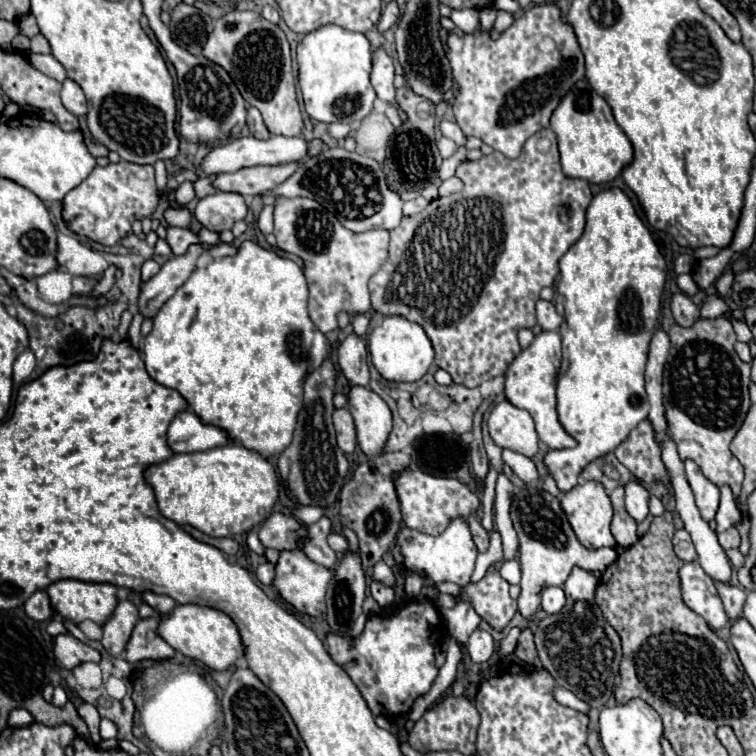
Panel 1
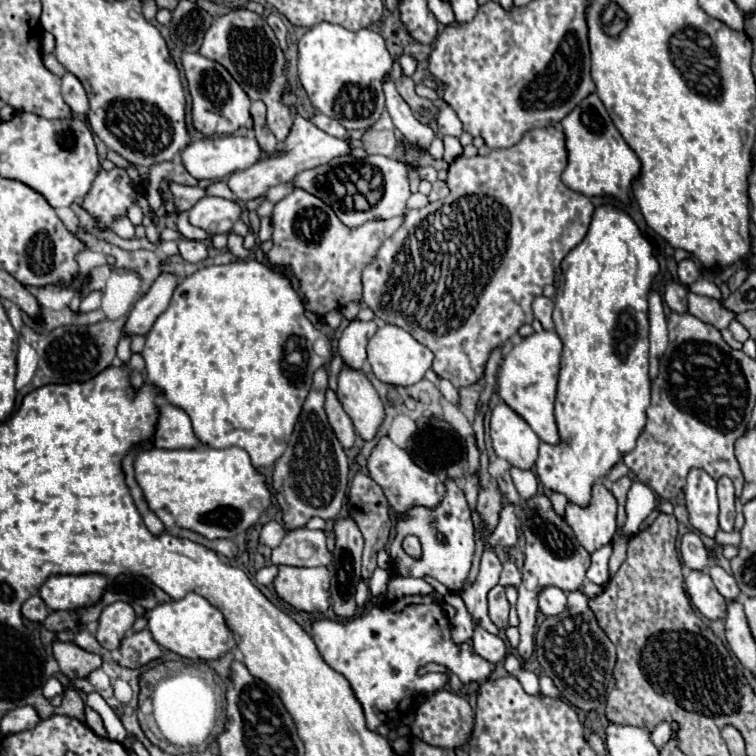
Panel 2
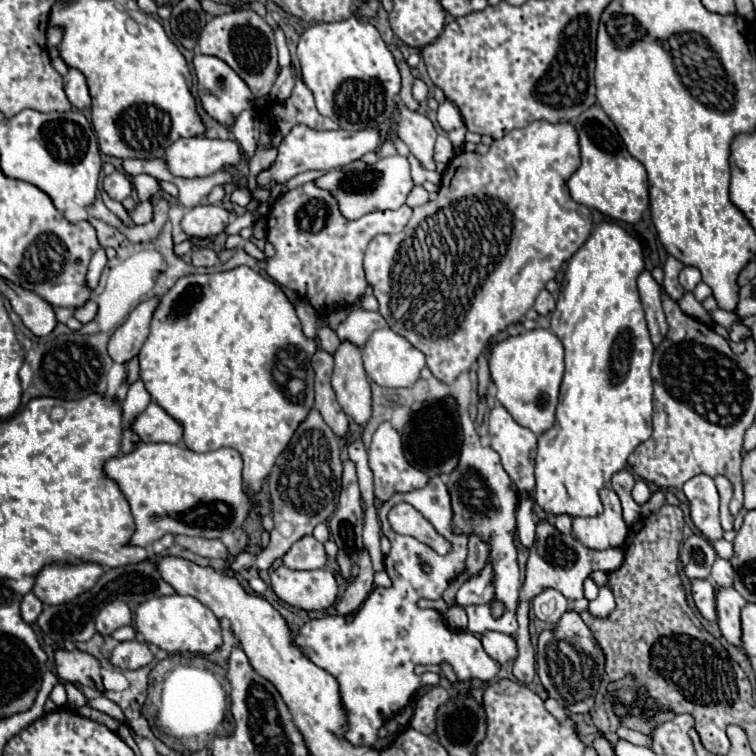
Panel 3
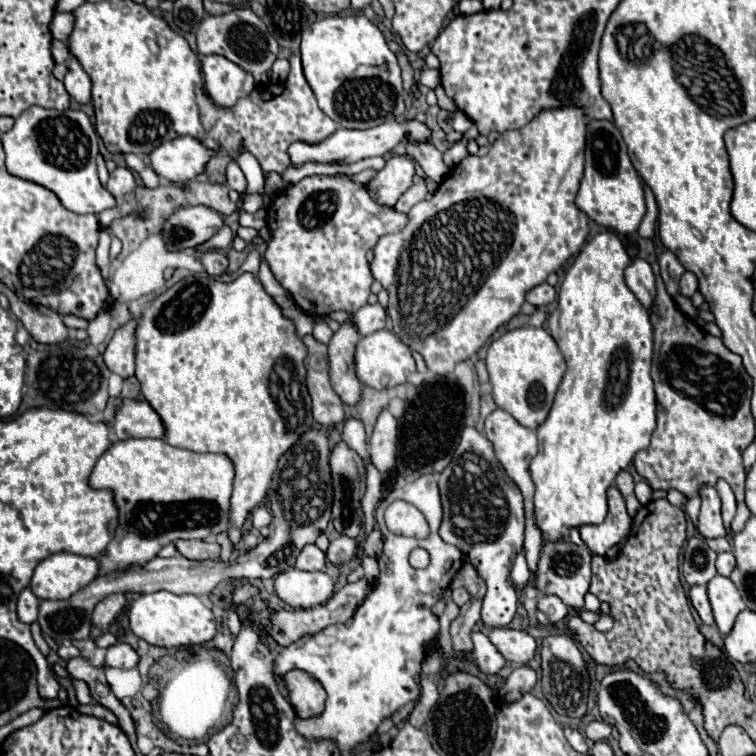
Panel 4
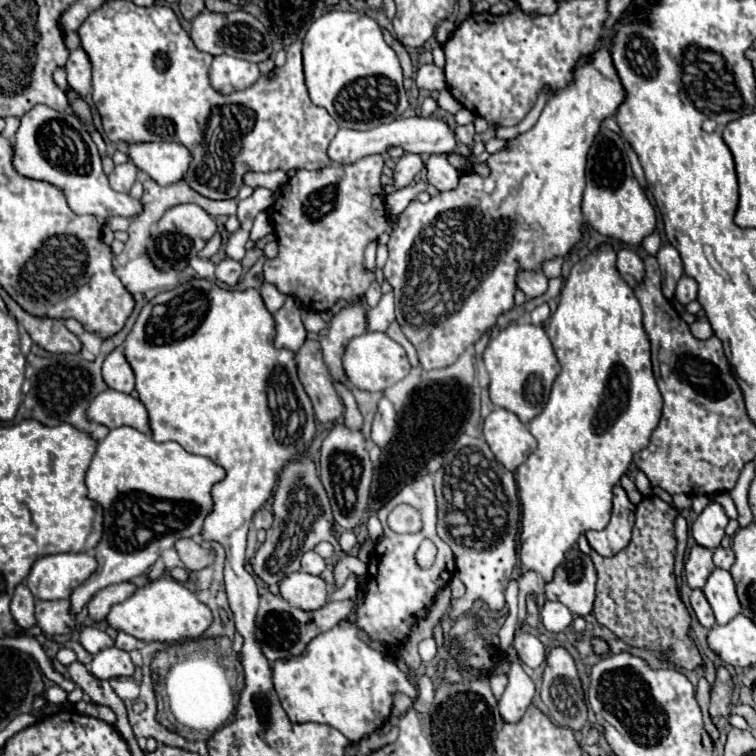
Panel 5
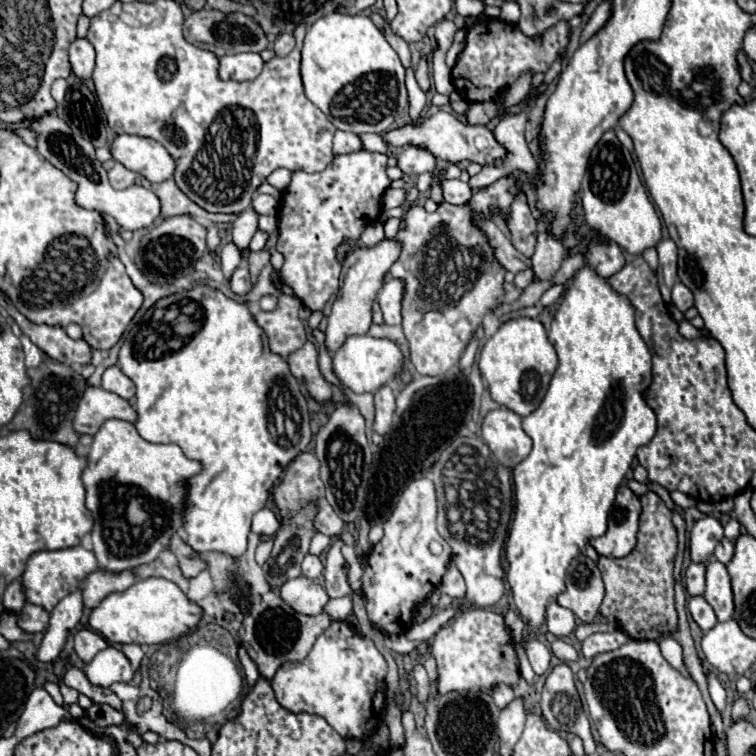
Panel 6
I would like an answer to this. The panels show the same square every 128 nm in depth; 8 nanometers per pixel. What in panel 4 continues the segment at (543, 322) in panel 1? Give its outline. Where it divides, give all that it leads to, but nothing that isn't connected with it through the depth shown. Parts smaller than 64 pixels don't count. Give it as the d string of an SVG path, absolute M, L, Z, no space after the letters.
M542 282L526 294L526 300L534 306L546 306L546 304L554 302L554 288L548 282Z

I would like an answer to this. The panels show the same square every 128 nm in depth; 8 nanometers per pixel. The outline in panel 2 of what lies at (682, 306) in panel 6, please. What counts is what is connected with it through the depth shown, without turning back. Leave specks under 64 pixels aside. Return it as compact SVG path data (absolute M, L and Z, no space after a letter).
M686 258L686 260L682 260L682 262L678 264L678 280L680 280L684 286L690 286L690 284L696 282L700 276L702 276L702 272L700 272L700 268L698 268L698 264L696 264L694 260Z

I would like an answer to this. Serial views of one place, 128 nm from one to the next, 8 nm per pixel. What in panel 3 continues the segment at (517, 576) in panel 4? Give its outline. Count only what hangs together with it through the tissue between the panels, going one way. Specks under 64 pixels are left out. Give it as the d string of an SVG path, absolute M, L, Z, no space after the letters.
M520 494L520 504L518 504L518 540L528 550L534 546L534 528L536 528L536 522L532 518L532 500L528 500L528 496Z

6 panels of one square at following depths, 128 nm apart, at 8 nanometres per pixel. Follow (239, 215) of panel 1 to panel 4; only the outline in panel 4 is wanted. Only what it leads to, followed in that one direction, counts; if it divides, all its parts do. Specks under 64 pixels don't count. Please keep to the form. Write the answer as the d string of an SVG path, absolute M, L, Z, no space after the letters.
M182 206L162 226L162 238L170 252L196 248L224 226L222 216L208 206Z

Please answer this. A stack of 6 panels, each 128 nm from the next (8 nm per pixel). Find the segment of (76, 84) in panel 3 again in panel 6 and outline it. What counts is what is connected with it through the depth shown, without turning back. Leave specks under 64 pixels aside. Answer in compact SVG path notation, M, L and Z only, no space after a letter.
M76 38L70 44L70 64L72 64L72 72L78 78L90 78L92 76L94 58L96 58L96 50L86 38Z

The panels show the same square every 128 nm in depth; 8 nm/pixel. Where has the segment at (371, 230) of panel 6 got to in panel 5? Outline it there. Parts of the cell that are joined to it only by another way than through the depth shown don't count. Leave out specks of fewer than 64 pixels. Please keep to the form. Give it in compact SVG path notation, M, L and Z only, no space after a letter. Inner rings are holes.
M372 240L364 250L364 266L370 272L376 272L376 248L378 248L378 240ZM374 280L374 282L370 284L370 288L366 290L366 302L368 302L368 306L370 306L370 308L374 308L374 306L378 304L380 296L382 296L382 290L380 290L380 284L378 284L378 282Z

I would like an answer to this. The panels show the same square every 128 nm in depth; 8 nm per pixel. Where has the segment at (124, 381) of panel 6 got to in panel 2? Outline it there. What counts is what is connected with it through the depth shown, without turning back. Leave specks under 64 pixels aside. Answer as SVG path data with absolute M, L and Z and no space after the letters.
M160 274L158 280L152 284L152 288L134 304L128 322L124 326L124 334L126 336L144 336L156 316L160 316L164 312L164 308L168 308L168 302L172 298L172 292L176 288L176 276L174 274Z

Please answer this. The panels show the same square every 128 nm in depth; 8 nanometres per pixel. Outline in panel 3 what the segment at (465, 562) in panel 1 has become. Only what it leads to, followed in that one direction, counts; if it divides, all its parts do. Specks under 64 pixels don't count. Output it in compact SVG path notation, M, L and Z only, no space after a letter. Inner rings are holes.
M432 476L424 488L394 494L380 506L378 518L382 534L392 544L390 554L384 558L384 566L388 576L392 578L392 586L376 586L351 620L337 614L325 615L318 620L306 622L294 636L294 644L308 656L308 660L338 680L340 698L348 722L344 740L350 746L372 746L378 740L378 728L414 698L414 694L422 686L422 678L414 672L418 664L450 662L458 680L478 678L484 682L492 680L500 670L500 664L486 654L478 636L466 630L456 632L448 628L442 614L436 610L418 608L420 598L438 600L448 584L464 572L464 560L468 552L468 538L452 534L450 496L440 476ZM398 502L408 502L416 510L420 510L420 514L428 518L436 532L452 544L452 550L446 556L440 556L438 552L418 540L412 540L410 536L394 534L386 520L386 514ZM424 564L430 566L430 572L422 570ZM340 642L346 646L340 648Z

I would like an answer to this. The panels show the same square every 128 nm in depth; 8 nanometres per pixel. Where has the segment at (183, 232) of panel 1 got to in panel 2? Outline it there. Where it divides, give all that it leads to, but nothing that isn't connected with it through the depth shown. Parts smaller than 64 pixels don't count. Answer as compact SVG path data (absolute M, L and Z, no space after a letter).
M182 238L178 242L178 248L180 248L180 256L186 260L186 262L202 262L208 258L208 248L204 242L196 242L196 240L186 240Z

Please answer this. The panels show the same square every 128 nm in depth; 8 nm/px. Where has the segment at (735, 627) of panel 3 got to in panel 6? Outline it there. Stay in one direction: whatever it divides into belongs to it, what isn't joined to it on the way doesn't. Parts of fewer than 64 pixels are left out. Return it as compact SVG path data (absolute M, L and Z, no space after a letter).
M712 558L706 566L706 602L714 608L718 622L726 622L734 614L734 602L732 602L732 588L730 588L730 576L726 572L726 566Z

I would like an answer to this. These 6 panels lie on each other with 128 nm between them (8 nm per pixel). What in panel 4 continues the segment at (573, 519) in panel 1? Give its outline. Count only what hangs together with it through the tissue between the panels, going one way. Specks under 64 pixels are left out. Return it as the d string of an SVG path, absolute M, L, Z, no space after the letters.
M616 486L608 488L608 516L598 526L582 526L580 536L584 544L600 556L614 558L618 556L620 548L624 546L628 534L630 534L632 518L626 512L626 502Z

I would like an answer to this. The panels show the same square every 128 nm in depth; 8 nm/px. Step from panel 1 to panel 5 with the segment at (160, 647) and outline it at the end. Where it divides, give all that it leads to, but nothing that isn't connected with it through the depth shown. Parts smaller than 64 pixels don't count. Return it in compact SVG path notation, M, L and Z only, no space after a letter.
M112 646L98 652L90 664L90 672L100 678L100 680L112 680L112 678L122 678L122 676L132 676L134 674L134 664L128 656L128 652Z

